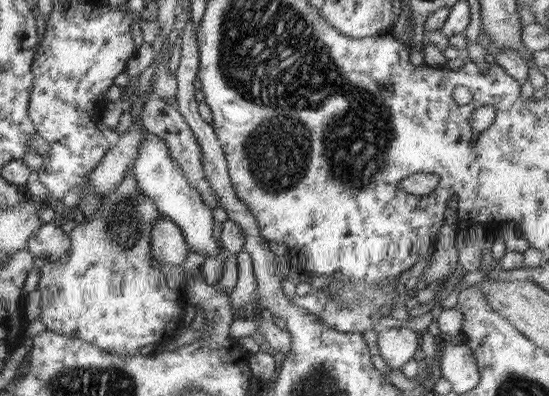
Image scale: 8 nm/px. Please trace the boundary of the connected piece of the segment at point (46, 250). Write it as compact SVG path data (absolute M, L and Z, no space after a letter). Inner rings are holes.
M43 224L29 237L27 249L34 257L47 258L49 264L55 263L63 255L70 253L71 238L62 227Z

